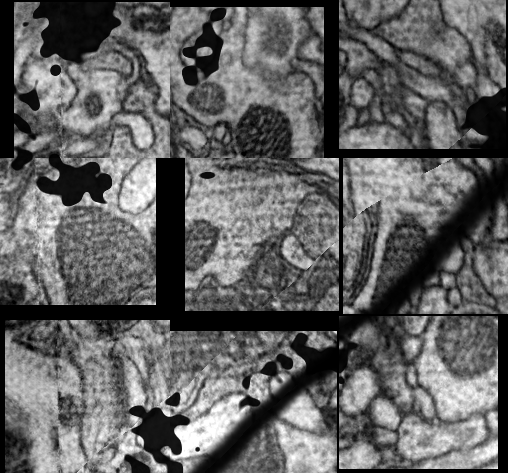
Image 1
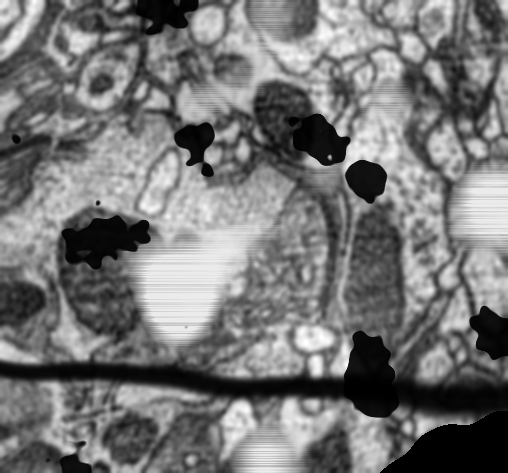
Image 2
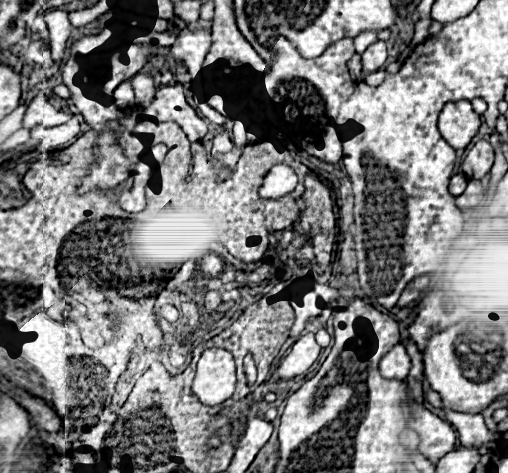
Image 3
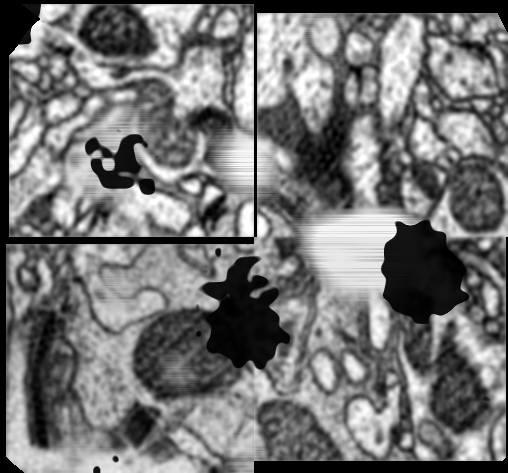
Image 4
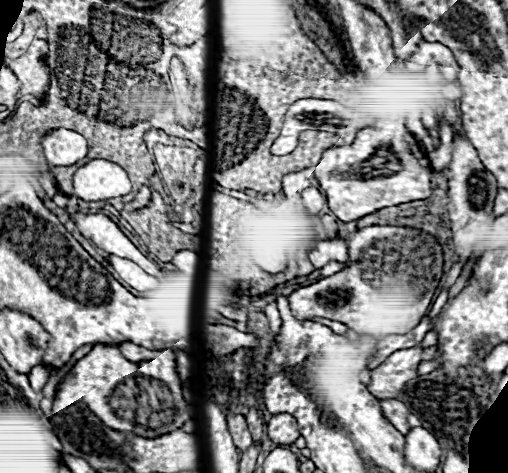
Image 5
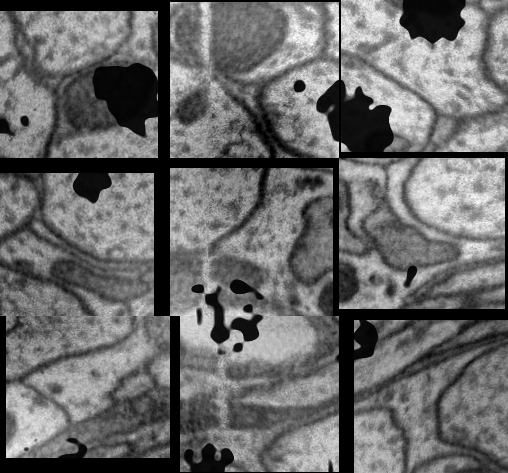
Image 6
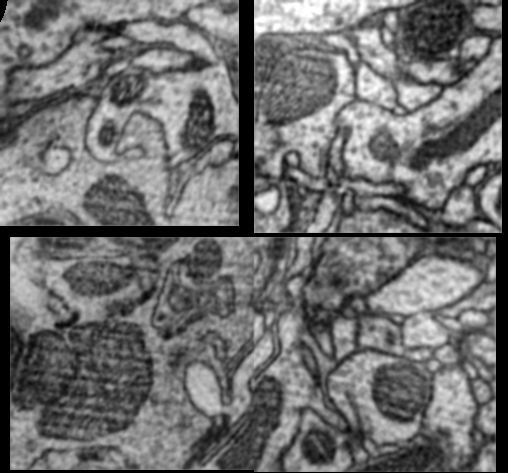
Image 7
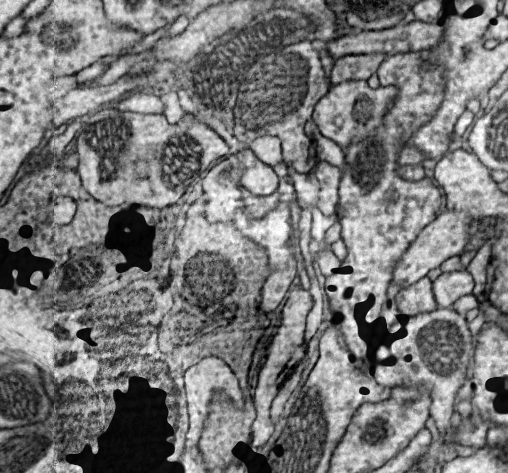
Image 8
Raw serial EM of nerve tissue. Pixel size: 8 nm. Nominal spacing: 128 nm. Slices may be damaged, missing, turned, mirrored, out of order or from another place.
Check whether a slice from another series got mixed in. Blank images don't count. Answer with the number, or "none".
6

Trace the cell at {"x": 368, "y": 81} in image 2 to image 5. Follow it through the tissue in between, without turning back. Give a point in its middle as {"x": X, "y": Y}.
{"x": 398, "y": 368}

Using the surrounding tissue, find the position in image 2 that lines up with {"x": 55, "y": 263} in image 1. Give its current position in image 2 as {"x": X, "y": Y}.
{"x": 61, "y": 264}

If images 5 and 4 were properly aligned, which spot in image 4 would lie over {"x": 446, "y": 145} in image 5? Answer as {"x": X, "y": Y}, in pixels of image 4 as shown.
{"x": 81, "y": 202}

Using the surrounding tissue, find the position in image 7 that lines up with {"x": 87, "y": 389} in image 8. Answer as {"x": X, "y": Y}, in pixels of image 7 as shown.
{"x": 61, "y": 343}

